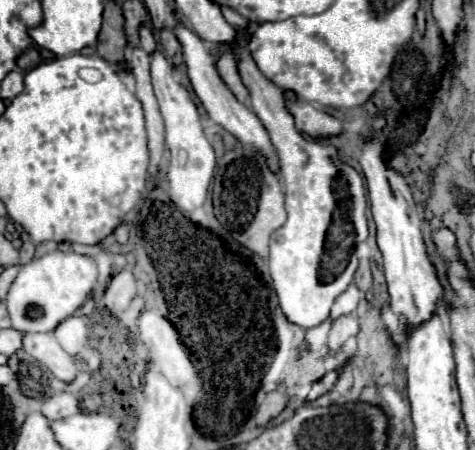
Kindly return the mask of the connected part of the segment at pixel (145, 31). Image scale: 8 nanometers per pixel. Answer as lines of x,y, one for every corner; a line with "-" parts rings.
140,25
138,35
140,35
140,47
142,47
146,53
152,53
152,49
156,49
156,39
154,39
152,29
148,29
146,25

